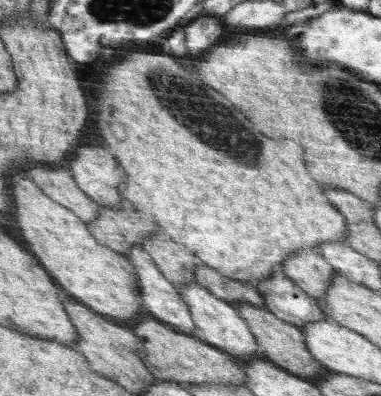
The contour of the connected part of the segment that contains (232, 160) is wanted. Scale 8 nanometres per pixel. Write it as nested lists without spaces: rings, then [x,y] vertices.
[[[148,52],[126,54],[116,64],[108,64],[104,68],[104,78],[102,78],[102,82],[100,82],[98,90],[96,90],[96,102],[98,102],[96,109],[98,132],[102,134],[104,142],[110,144],[108,150],[114,152],[114,158],[118,158],[118,162],[122,162],[125,169],[126,179],[120,186],[125,202],[134,209],[138,208],[142,212],[152,214],[156,218],[156,222],[166,230],[166,235],[170,236],[172,240],[178,238],[180,246],[190,248],[192,254],[196,254],[204,264],[218,270],[226,278],[234,278],[234,280],[254,285],[258,280],[270,278],[272,272],[281,269],[280,266],[286,262],[286,258],[296,254],[298,250],[314,250],[320,244],[330,242],[330,240],[343,243],[349,236],[345,216],[328,202],[328,198],[324,196],[324,190],[320,188],[320,184],[310,178],[310,174],[306,170],[306,164],[304,164],[304,148],[300,144],[296,144],[296,142],[290,142],[290,140],[272,142],[270,138],[262,136],[240,114],[240,110],[236,110],[222,94],[218,94],[216,90],[206,86],[192,68],[180,66],[176,62],[176,58],[166,56],[166,54],[148,54]]]

